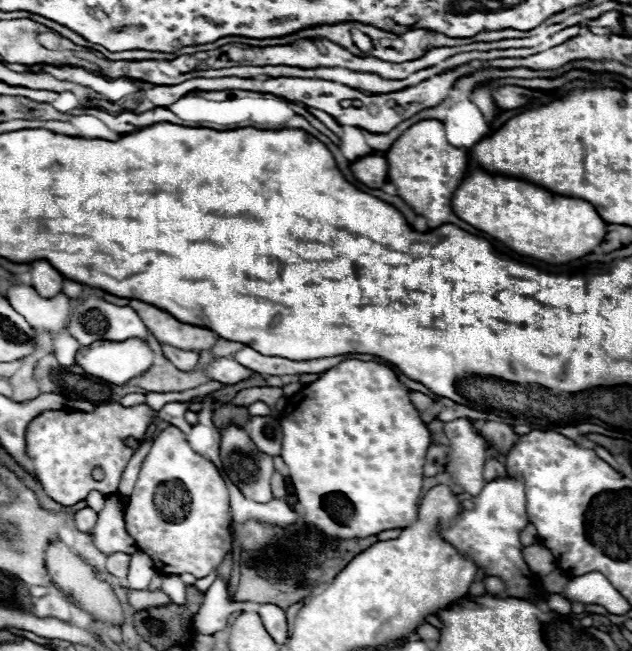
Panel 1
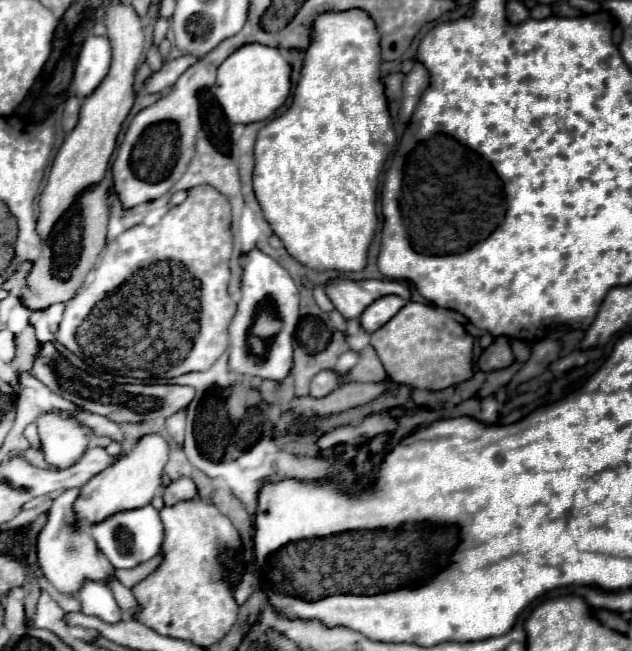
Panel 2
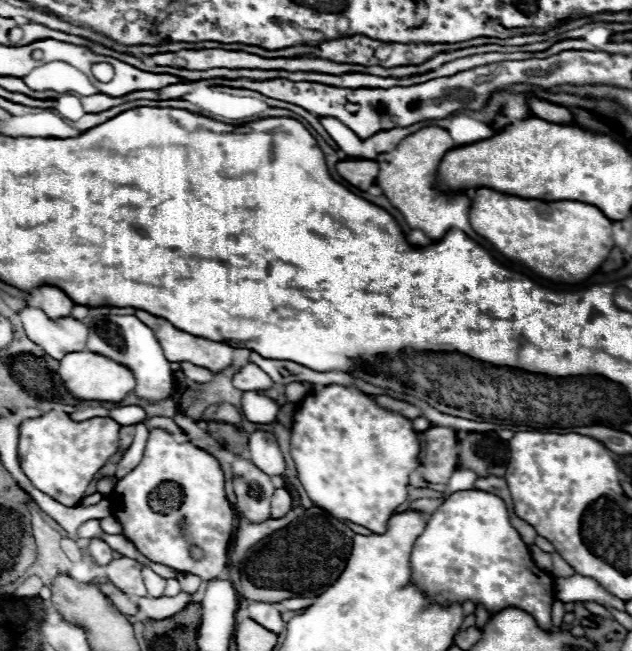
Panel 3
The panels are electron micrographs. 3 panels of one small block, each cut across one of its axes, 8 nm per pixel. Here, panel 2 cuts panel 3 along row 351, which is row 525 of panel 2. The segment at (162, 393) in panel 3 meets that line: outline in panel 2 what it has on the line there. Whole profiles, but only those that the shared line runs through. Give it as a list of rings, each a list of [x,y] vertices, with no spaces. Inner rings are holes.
[[[150,504],[142,506],[140,510],[124,510],[120,514],[112,514],[112,518],[92,524],[88,526],[88,530],[114,568],[134,568],[140,562],[154,558],[160,552],[160,544],[164,538],[158,510]]]

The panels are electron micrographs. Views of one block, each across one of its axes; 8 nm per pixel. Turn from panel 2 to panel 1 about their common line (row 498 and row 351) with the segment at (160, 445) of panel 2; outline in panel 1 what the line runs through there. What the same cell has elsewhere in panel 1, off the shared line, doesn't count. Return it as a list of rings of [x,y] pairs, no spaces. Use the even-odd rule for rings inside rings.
[[[128,340],[128,342],[94,342],[90,346],[82,346],[76,352],[76,364],[94,378],[100,378],[104,382],[116,384],[116,386],[124,386],[128,384],[132,378],[144,374],[146,370],[150,370],[154,362],[154,352],[150,350],[150,346],[146,342],[140,340]]]

